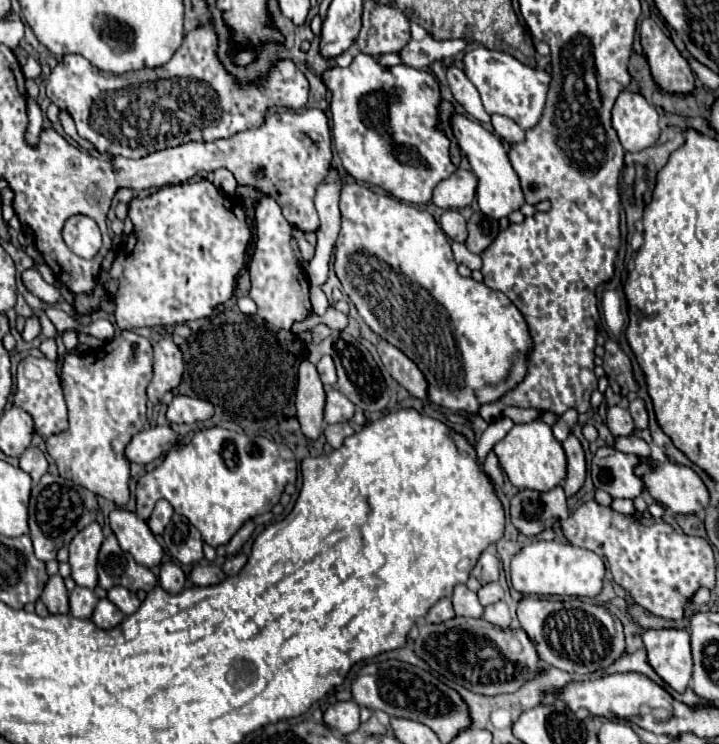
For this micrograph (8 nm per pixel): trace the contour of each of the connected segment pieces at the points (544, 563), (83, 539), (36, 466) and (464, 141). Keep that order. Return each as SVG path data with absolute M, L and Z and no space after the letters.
M533 541L511 559L511 583L523 595L597 597L603 589L605 565L593 551L559 541Z
M97 521L85 525L69 543L71 577L79 587L95 589L97 585L97 553L103 543L103 531Z
M29 447L29 449L21 455L19 467L31 475L33 483L37 483L39 477L47 471L47 459L45 459L45 453L43 453L39 447Z
M461 113L451 115L451 129L453 129L453 135L457 139L461 153L467 157L467 161L479 181L479 187L477 187L479 199L477 201L479 201L481 211L491 219L503 219L511 211L517 211L523 205L523 191L521 191L517 173L511 169L509 157L499 141L499 137L491 135L489 131L485 131L481 127L481 123L477 123Z

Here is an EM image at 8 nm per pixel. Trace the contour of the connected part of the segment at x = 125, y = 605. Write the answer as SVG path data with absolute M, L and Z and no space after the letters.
M111 587L107 591L107 599L113 601L125 615L131 615L135 613L135 609L139 609L139 599L135 593L131 593L129 589L125 587Z

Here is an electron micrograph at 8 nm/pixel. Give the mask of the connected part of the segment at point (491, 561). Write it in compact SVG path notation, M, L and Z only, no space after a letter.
M483 553L473 569L473 575L481 585L487 585L487 583L499 581L499 571L501 571L501 561L495 555Z

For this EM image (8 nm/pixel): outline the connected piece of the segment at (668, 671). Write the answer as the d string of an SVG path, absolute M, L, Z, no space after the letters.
M649 629L643 633L647 663L677 693L689 687L693 675L693 657L689 633L685 629Z

